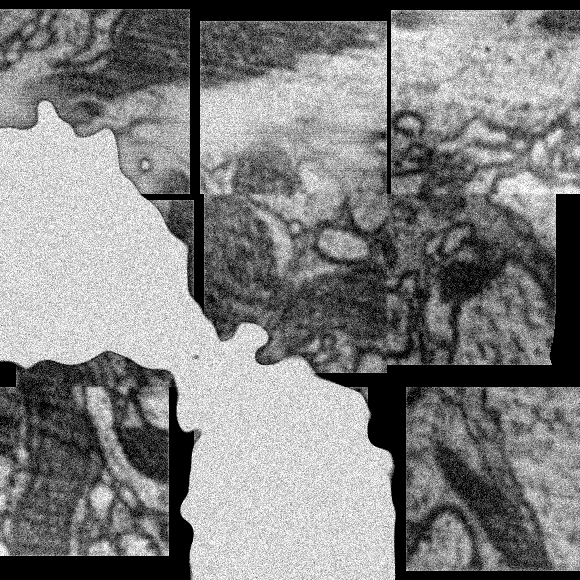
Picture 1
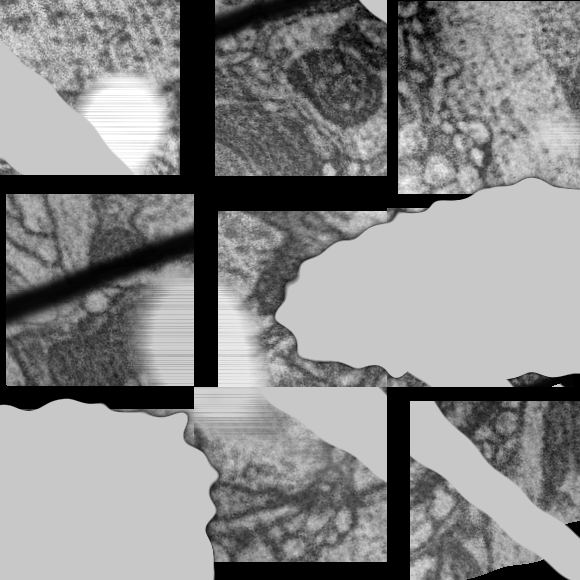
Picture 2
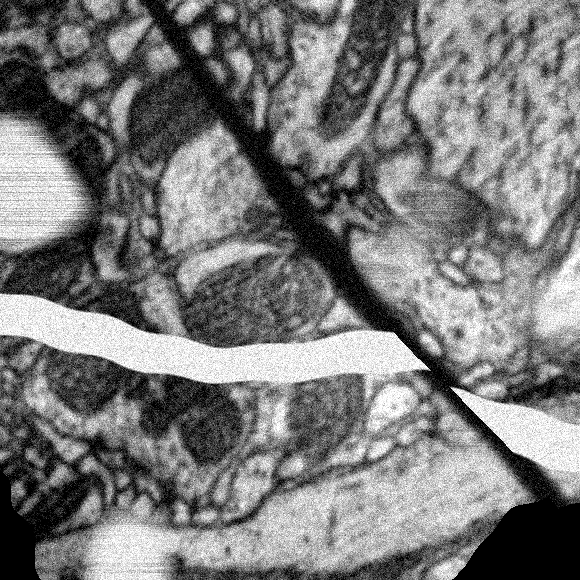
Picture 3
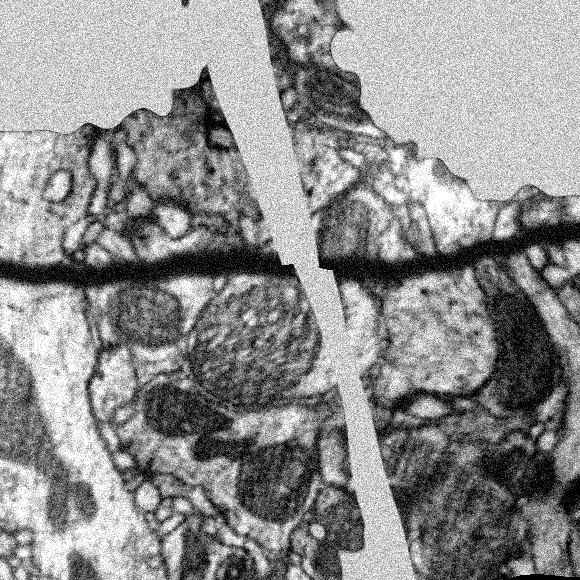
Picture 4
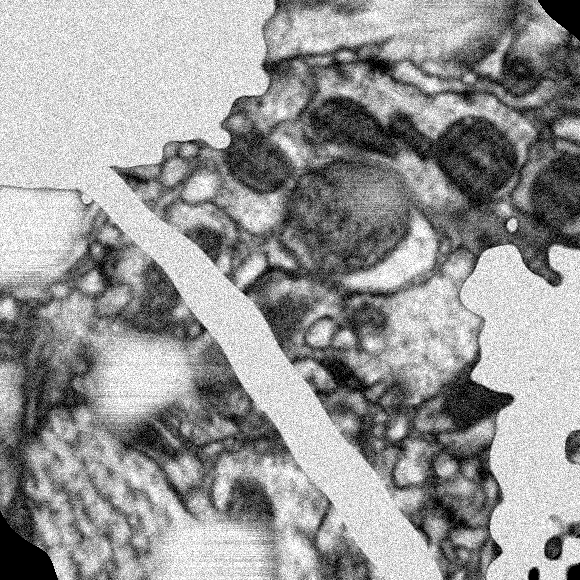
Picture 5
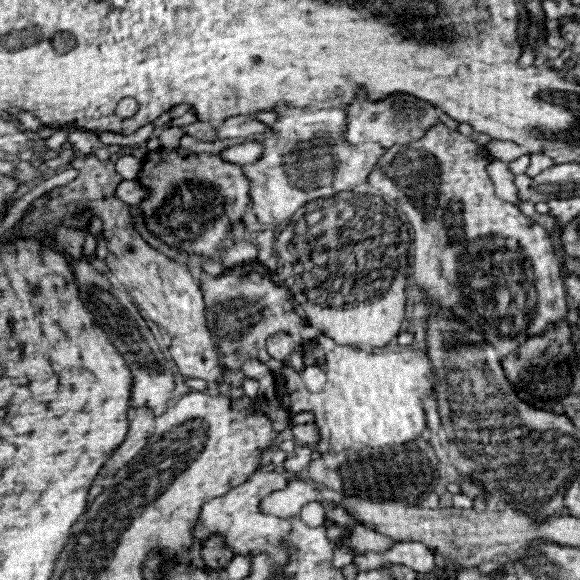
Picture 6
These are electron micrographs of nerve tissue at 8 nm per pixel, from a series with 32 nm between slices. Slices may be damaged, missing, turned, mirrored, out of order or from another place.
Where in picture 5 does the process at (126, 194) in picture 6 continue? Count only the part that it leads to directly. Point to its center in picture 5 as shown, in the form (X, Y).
(111, 302)

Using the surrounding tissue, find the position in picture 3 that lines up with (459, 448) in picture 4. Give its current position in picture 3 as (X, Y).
(112, 198)

